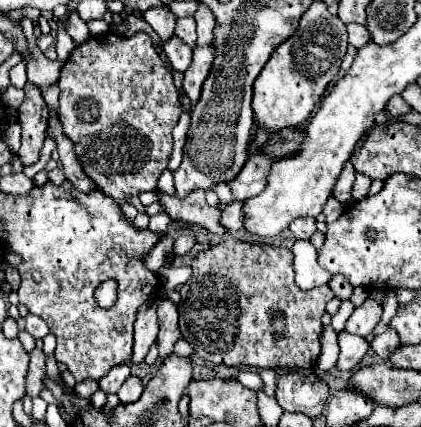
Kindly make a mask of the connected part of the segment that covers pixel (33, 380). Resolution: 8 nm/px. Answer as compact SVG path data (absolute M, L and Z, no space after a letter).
M33 349L29 353L31 361L29 361L29 373L27 373L27 395L29 397L37 397L41 393L43 385L43 377L45 377L45 353L41 349Z

